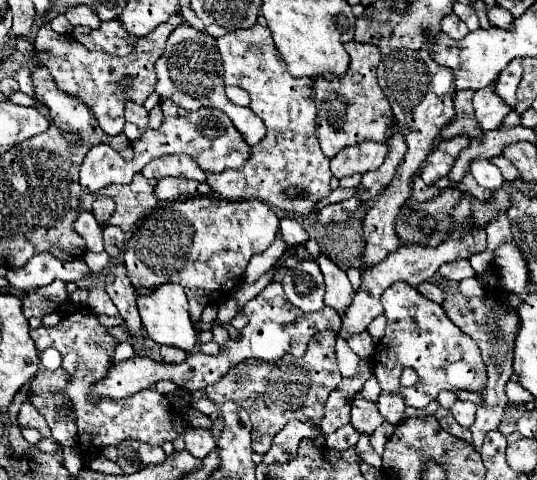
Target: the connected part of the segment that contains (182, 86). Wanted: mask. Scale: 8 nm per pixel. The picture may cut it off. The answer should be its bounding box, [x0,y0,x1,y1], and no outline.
[155,24,265,146]

